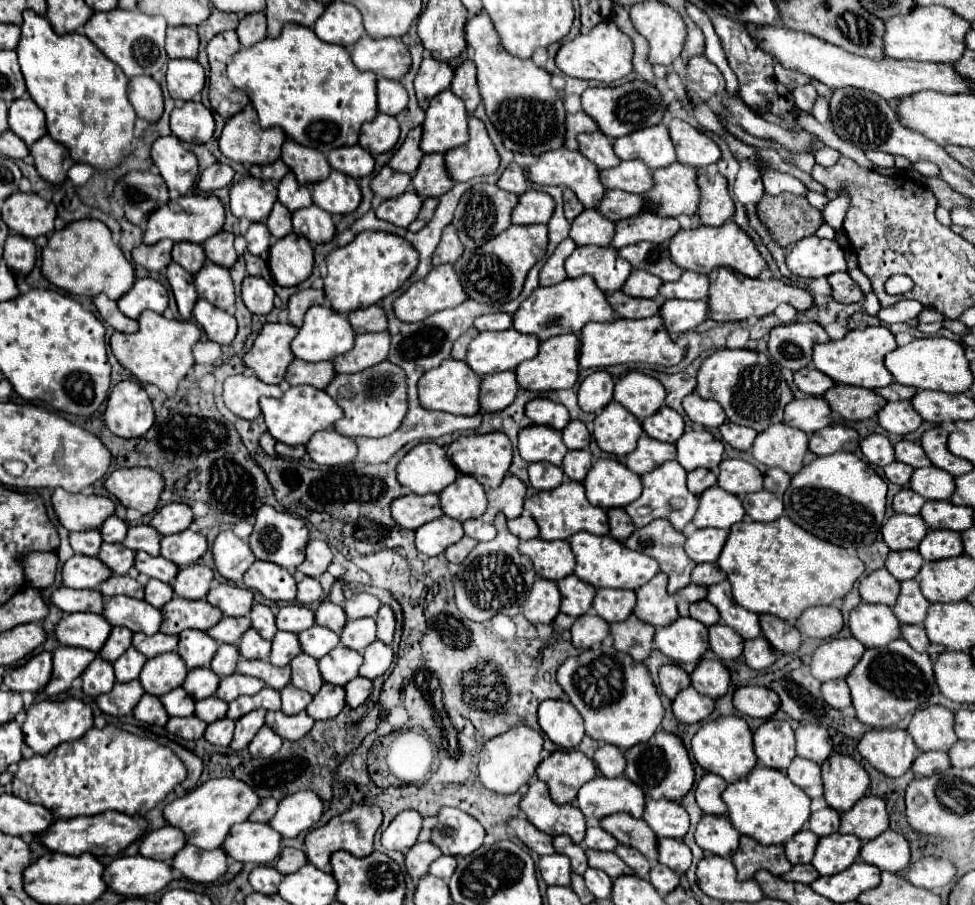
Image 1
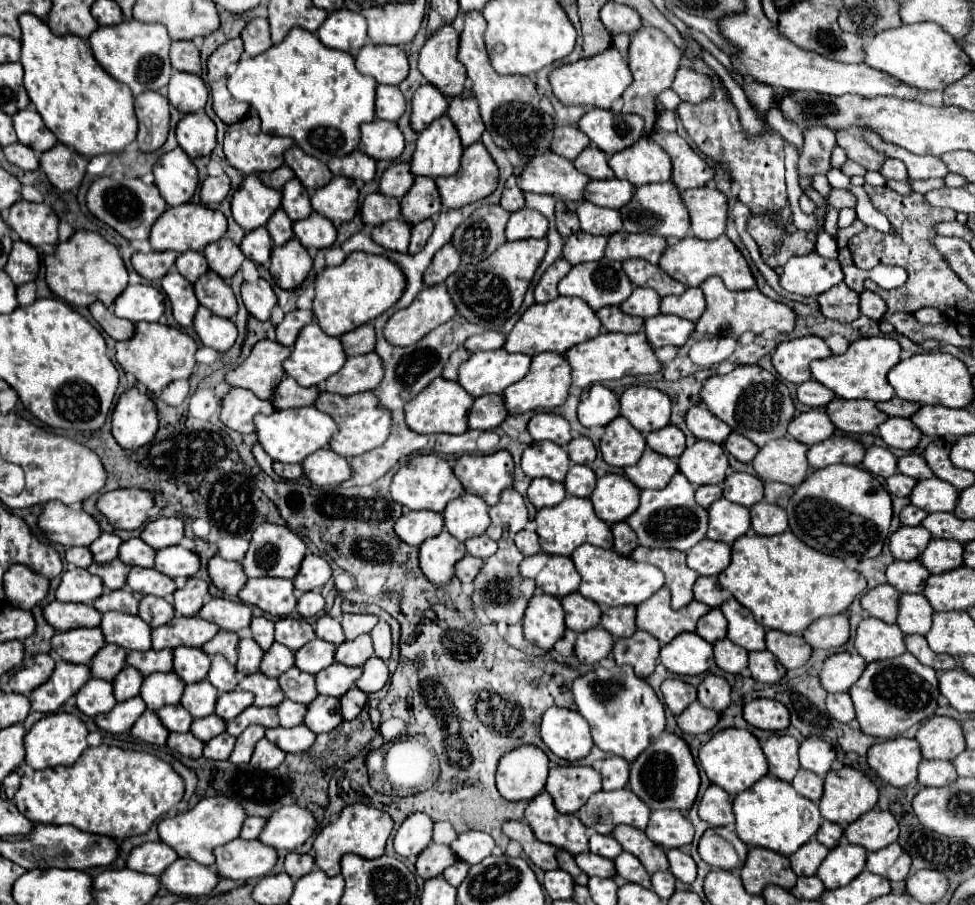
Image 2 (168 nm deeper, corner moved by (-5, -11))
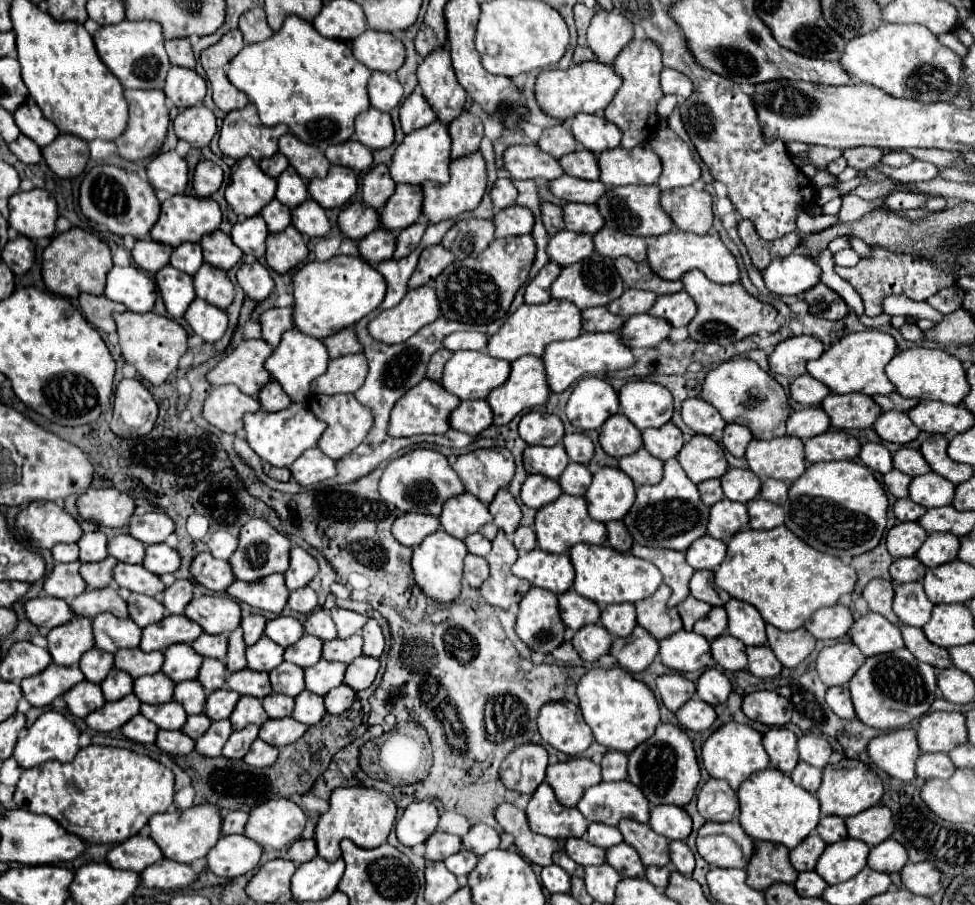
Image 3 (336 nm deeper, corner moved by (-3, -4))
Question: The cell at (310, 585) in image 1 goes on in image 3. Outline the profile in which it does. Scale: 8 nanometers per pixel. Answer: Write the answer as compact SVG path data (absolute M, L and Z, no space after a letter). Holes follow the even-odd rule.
M301 587L291 593L289 597L289 607L297 613L313 613L319 607L317 593L311 587Z

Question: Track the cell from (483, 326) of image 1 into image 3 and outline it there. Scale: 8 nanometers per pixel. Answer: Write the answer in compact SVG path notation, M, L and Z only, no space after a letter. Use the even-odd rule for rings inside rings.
M457 331L451 333L449 339L445 339L443 347L451 351L461 351L461 349L473 349L473 351L483 351L487 347L489 335L479 333L479 331Z

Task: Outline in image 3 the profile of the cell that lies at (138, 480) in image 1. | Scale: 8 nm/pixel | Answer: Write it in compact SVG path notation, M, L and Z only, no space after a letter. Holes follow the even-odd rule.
M115 487L87 489L77 501L77 509L83 519L95 521L99 527L125 527L135 513L135 501Z

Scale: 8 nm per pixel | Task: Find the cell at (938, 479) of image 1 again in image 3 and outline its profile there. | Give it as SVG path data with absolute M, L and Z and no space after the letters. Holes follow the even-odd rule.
M933 471L915 477L909 487L909 499L927 509L951 505L953 497L955 497L955 485Z

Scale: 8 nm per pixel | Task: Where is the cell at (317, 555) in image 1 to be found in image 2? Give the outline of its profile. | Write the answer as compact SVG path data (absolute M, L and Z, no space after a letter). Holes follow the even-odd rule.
M307 554L301 562L297 576L293 578L293 584L295 590L299 592L311 592L311 590L321 590L329 578L331 578L329 564L321 556Z

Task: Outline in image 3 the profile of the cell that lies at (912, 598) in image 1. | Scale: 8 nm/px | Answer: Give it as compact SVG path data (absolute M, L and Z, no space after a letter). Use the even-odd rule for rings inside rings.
M903 583L895 587L893 611L901 623L923 627L931 619L933 603L923 591L923 583Z

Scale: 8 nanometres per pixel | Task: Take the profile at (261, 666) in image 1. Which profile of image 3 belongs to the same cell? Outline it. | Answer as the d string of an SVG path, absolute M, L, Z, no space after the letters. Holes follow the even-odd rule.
M241 669L241 671L233 673L227 679L227 687L241 695L251 695L257 699L263 699L271 693L269 675L263 671L253 671L253 669Z

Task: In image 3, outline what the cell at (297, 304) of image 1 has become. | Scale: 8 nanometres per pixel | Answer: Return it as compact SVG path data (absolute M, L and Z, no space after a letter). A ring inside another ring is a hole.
M275 307L269 309L261 315L261 327L263 327L263 339L271 345L277 347L281 341L281 335L293 327L293 307Z

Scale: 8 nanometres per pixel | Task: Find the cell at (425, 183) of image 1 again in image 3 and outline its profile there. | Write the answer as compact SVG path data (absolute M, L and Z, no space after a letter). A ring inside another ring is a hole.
M397 185L393 197L381 209L381 223L393 233L413 225L421 217L421 185Z

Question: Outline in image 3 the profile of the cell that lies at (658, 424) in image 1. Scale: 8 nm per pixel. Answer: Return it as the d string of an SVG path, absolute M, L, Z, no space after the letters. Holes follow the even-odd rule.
M667 423L665 427L657 429L645 429L643 431L643 445L645 449L655 455L661 461L667 461L671 457L677 457L677 453L683 447L683 433L677 425Z

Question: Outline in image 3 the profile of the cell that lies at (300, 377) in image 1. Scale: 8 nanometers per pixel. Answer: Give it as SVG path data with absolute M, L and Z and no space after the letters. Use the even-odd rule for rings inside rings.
M269 381L261 391L259 391L259 403L265 411L281 411L285 407L289 407L293 401L289 401L289 395L281 389L281 385L277 385L277 381Z

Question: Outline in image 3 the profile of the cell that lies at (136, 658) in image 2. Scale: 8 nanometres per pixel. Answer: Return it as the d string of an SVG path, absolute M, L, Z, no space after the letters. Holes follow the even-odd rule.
M139 647L137 649L121 649L115 653L115 667L121 671L127 671L133 679L141 675L151 675L161 671L163 665L163 653L151 651L145 653Z

